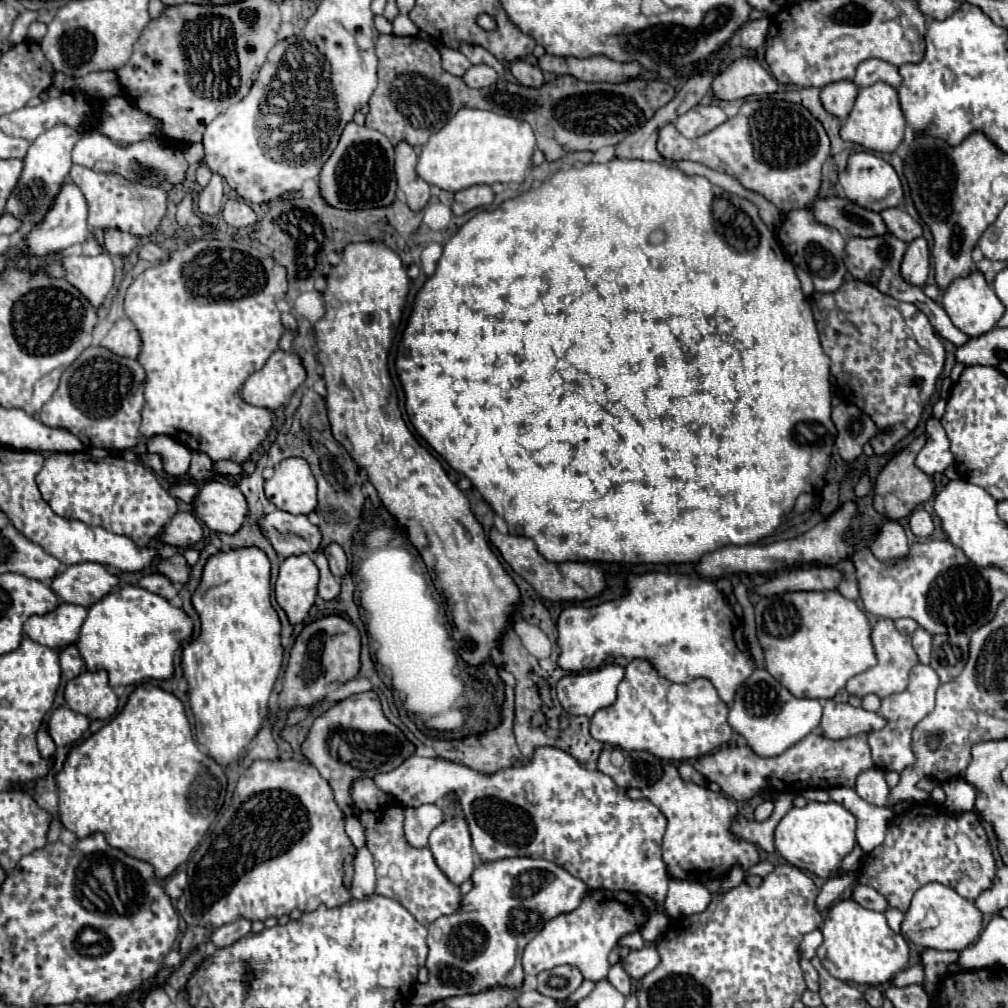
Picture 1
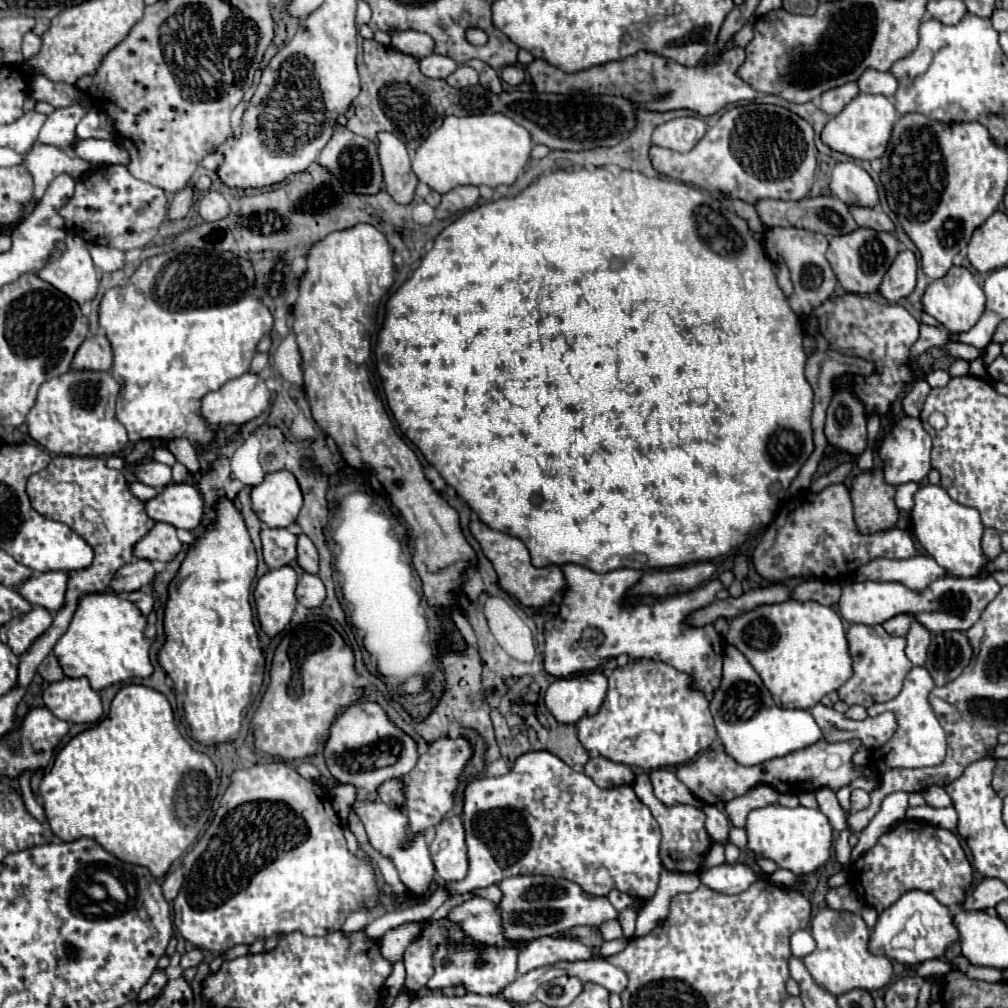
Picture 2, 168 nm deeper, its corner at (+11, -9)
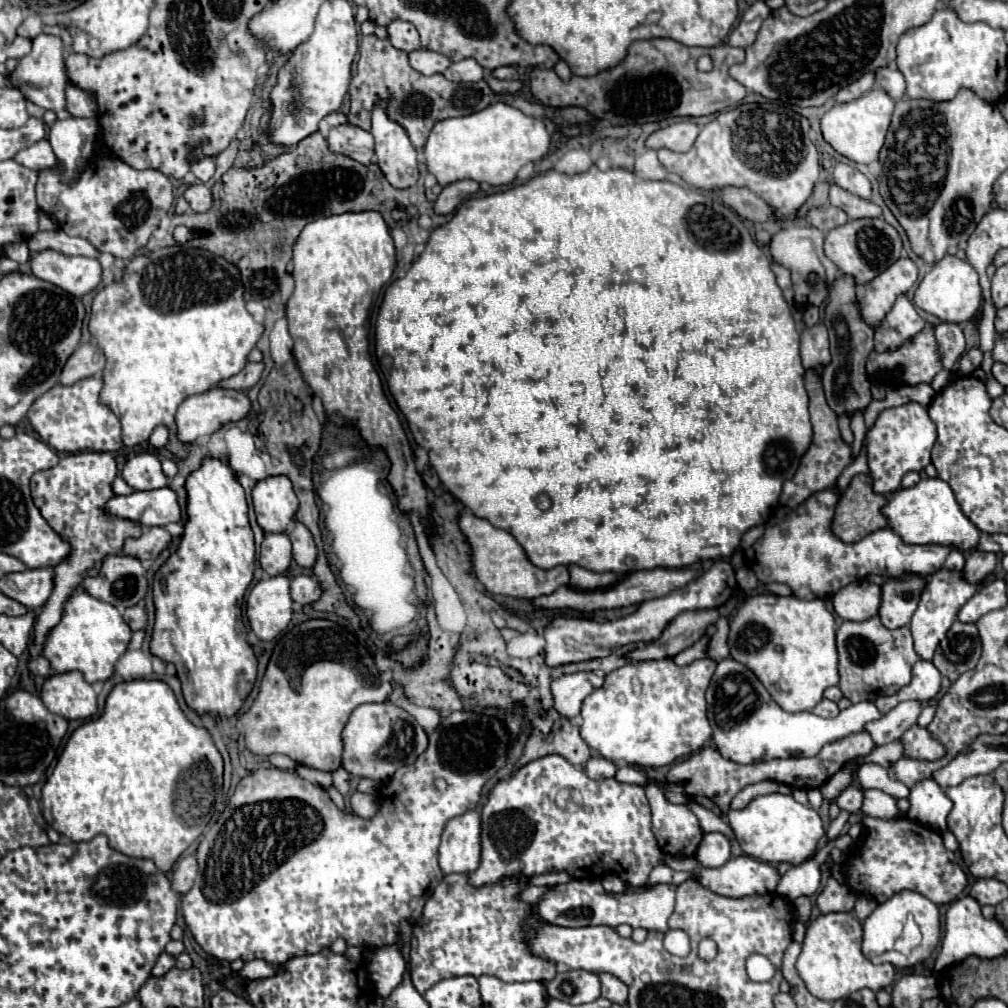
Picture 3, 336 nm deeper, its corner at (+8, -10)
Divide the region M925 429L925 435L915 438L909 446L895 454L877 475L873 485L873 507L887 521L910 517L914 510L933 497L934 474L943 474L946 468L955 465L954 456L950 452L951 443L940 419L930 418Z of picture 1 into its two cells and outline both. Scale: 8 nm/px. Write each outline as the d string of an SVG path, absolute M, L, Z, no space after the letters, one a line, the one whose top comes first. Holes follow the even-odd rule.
M930 418L925 429L927 440L918 452L915 463L919 470L934 477L934 474L943 474L946 468L955 465L954 456L950 452L951 443L940 419Z
M926 435L915 438L909 446L895 454L877 475L873 485L873 507L887 521L899 521L907 516L910 517L914 510L933 497L935 491L933 477L919 470L915 463L915 458L920 449L924 447L926 440Z

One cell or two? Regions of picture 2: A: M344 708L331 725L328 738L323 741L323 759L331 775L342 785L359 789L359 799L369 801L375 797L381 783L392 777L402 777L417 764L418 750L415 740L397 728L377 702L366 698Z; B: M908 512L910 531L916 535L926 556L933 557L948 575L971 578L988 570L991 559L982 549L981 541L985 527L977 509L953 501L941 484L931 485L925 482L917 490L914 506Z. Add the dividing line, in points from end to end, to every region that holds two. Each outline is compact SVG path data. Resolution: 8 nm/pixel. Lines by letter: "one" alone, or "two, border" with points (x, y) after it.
A: one
B: one

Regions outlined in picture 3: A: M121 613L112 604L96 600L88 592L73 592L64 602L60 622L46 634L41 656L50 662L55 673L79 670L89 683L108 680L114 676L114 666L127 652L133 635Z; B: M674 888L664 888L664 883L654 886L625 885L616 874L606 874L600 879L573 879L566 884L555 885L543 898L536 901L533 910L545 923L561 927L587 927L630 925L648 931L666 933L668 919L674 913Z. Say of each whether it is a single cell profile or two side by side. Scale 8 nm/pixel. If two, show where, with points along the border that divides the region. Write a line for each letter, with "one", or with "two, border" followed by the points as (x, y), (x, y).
A: one
B: two, border (599, 879), (598, 881), (601, 885), (608, 892), (612, 893), (619, 893), (625, 885)

